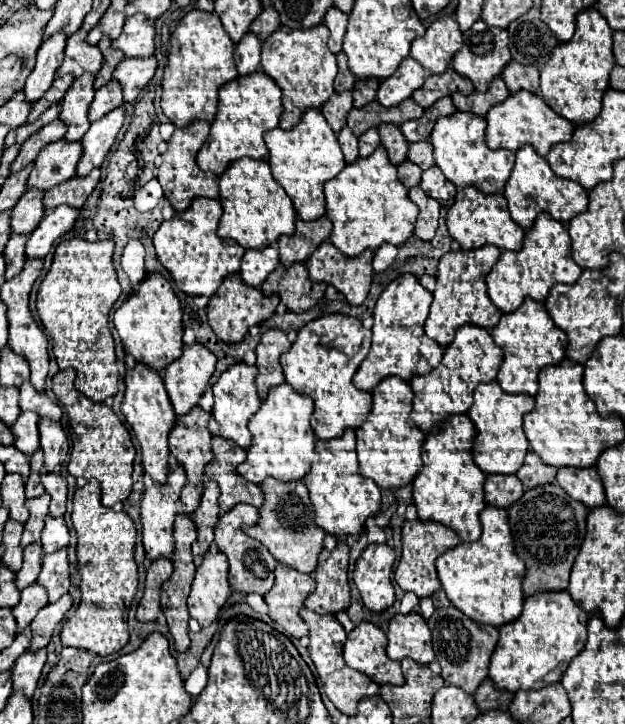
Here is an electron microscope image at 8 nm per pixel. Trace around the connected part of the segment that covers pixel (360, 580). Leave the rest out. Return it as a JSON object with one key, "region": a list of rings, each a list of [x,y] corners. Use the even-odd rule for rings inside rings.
{"region":[[[369,545],[353,571],[353,581],[369,611],[381,613],[393,605],[395,593],[391,583],[395,551],[389,545]]]}

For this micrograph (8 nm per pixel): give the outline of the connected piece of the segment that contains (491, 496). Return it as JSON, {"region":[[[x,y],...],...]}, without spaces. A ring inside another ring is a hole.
{"region":[[[487,475],[485,501],[499,509],[509,509],[525,493],[521,481],[515,475]]]}

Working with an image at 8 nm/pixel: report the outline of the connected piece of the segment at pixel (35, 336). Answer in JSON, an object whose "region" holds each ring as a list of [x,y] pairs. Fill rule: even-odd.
{"region":[[[27,259],[25,263],[25,269],[3,283],[1,287],[1,299],[3,303],[9,307],[9,347],[19,353],[19,355],[25,355],[25,359],[29,361],[29,367],[31,367],[31,383],[35,385],[37,391],[43,391],[45,387],[45,379],[47,379],[47,371],[49,371],[49,341],[47,341],[47,335],[41,331],[41,327],[37,325],[37,321],[33,319],[31,311],[29,311],[29,293],[33,289],[33,283],[37,281],[39,273],[43,269],[43,259]]]}

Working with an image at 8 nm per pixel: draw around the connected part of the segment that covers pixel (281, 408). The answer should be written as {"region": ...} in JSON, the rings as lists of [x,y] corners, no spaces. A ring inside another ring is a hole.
{"region":[[[283,383],[281,387],[273,387],[261,409],[249,421],[253,441],[247,451],[247,459],[237,467],[239,475],[255,485],[261,485],[267,477],[275,477],[285,483],[301,481],[315,463],[315,435],[309,425],[311,413],[311,397],[297,395],[287,383]]]}

